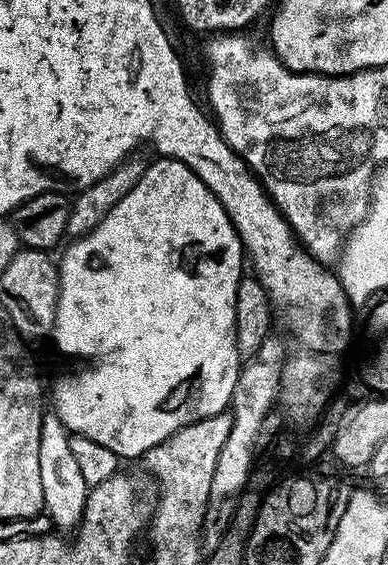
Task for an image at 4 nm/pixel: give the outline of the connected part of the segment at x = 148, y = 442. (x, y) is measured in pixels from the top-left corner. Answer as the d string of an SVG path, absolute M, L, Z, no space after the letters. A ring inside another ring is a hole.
M157 158L154 161L154 164L150 163L146 167L135 190L131 190L127 198L120 200L105 215L94 232L74 239L73 245L66 250L65 257L60 257L59 260L61 289L51 340L57 343L58 350L65 355L66 364L61 377L53 384L53 400L57 403L55 415L65 423L72 435L91 438L91 442L107 446L107 450L111 450L119 458L144 457L145 452L159 446L180 428L226 411L232 405L233 391L243 367L235 330L235 298L243 275L241 238L233 229L225 208L217 201L213 191L188 166L181 160L172 158Z

